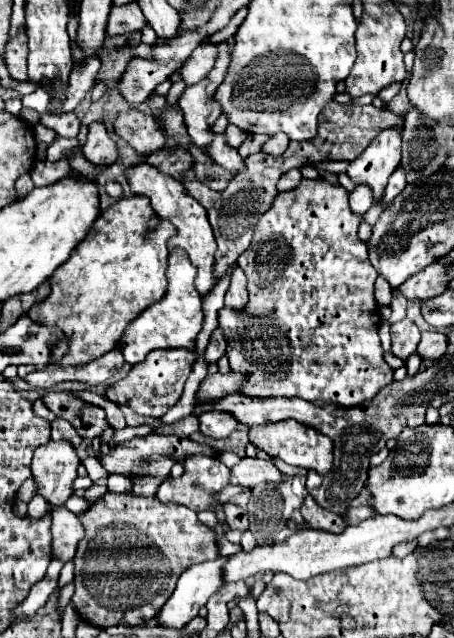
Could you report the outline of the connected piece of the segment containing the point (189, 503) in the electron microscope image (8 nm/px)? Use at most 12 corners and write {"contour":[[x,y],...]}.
{"contour":[[194,455],[156,497],[192,511],[218,503],[228,485],[220,459]]}

